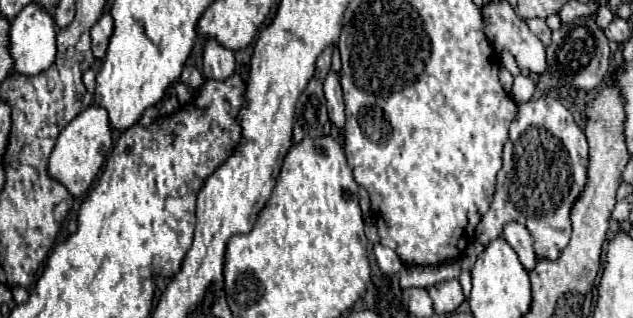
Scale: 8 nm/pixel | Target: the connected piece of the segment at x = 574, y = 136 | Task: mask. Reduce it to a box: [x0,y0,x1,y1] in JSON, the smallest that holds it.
[476,94,588,260]

